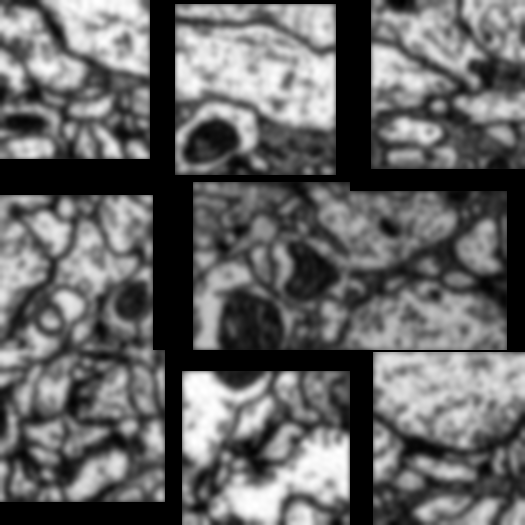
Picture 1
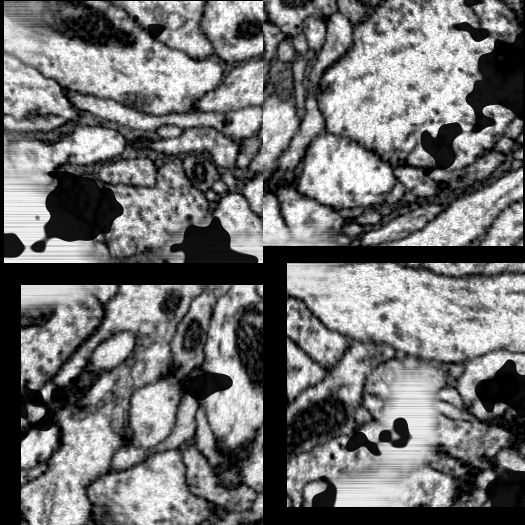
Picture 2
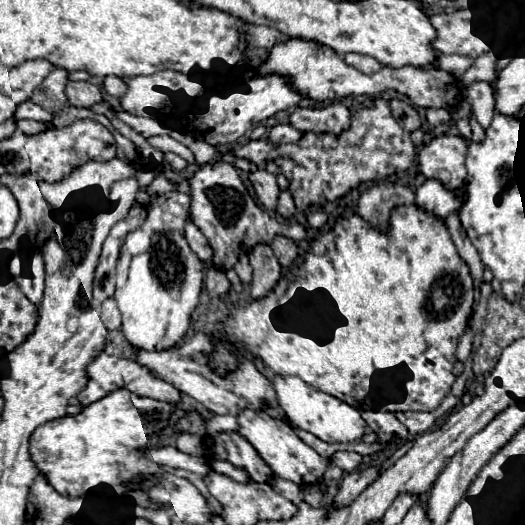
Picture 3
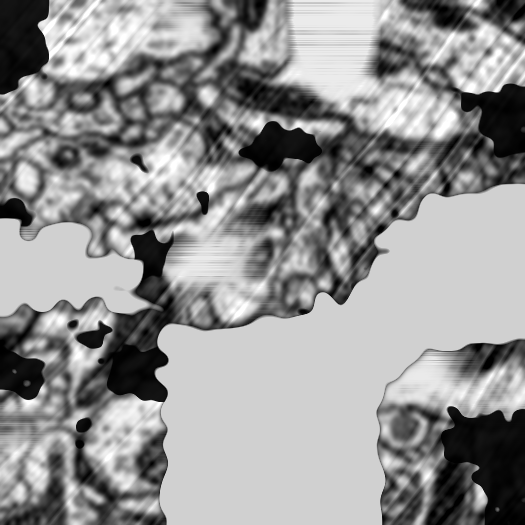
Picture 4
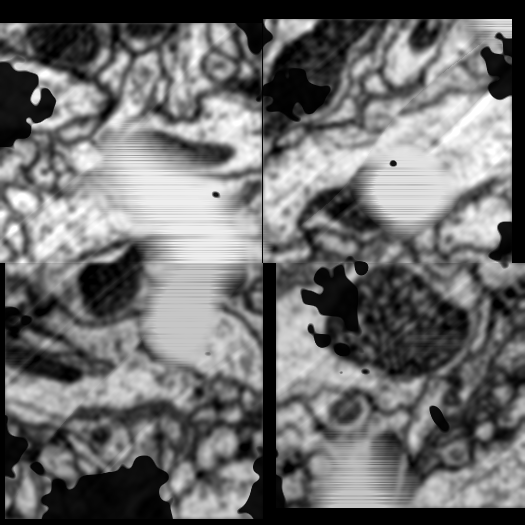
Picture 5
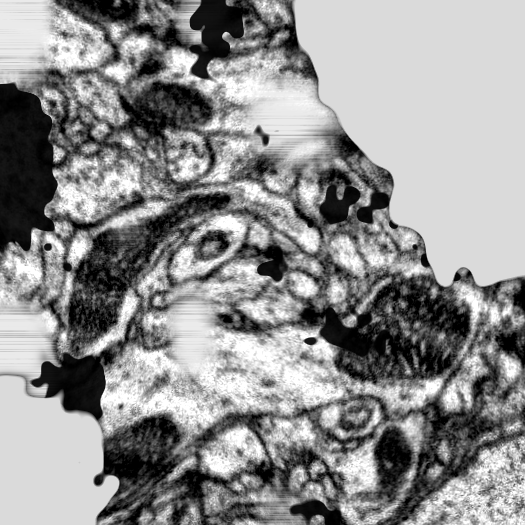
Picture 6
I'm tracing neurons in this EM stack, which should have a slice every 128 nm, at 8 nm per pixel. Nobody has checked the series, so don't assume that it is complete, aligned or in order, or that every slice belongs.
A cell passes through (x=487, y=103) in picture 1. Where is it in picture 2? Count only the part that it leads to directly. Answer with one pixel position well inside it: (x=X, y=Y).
(x=254, y=83)

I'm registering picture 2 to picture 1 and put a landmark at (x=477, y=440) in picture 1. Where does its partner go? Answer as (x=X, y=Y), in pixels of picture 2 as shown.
(x=464, y=150)

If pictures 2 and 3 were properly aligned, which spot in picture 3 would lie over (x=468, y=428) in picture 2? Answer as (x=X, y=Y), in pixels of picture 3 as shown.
(x=128, y=144)

